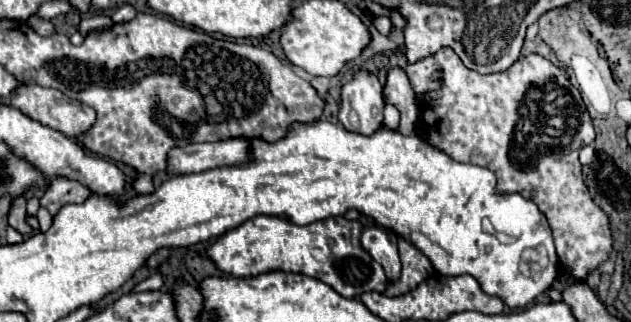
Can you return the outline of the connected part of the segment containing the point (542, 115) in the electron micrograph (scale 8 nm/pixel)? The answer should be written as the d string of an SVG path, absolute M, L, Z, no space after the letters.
M442 48L430 60L408 64L408 80L418 94L426 94L430 110L440 116L438 130L442 134L442 150L456 162L468 162L492 170L498 176L500 192L518 192L520 196L538 204L554 234L556 250L560 256L560 270L566 270L576 280L586 280L586 274L607 260L613 248L613 239L608 216L594 204L588 188L582 180L582 166L578 162L578 150L594 140L592 118L580 98L580 92L552 62L538 54L530 54L518 60L510 72L492 76L480 76L470 72L452 48Z

